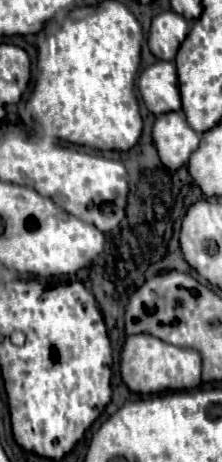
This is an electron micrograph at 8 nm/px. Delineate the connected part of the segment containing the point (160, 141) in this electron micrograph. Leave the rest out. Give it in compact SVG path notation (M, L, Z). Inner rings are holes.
M180 112L158 116L152 138L162 164L170 170L184 166L200 142L200 136L188 126L186 118Z

